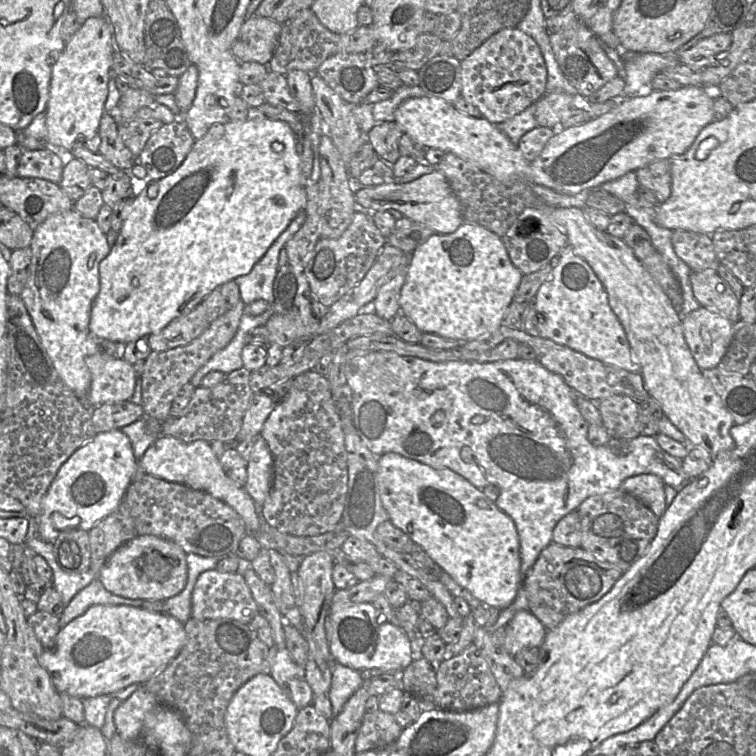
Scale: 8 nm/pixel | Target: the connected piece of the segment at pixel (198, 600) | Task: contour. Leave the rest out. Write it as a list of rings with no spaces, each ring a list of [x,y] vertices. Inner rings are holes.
[[[202,572],[192,592],[191,617],[198,620],[232,619],[249,624],[259,613],[252,593],[240,572]]]

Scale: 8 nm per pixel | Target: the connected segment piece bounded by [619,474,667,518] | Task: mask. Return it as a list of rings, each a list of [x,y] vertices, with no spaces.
[[[640,474],[625,479],[619,489],[638,498],[659,518],[667,508],[665,485],[657,475]]]

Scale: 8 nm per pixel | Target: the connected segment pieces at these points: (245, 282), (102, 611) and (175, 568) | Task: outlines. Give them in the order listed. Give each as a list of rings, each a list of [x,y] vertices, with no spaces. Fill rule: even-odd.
[[[299,211],[287,228],[276,238],[261,259],[251,271],[237,277],[240,298],[245,305],[263,299],[272,305],[274,302],[273,284],[279,269],[278,260],[280,250],[286,242],[301,228],[306,220],[305,211]]]
[[[94,605],[60,629],[55,646],[43,650],[40,663],[59,693],[84,699],[112,694],[156,677],[185,642],[184,625],[165,612],[128,605]]]
[[[137,535],[110,555],[97,579],[117,596],[165,601],[183,590],[187,572],[186,553],[180,546],[161,537]]]

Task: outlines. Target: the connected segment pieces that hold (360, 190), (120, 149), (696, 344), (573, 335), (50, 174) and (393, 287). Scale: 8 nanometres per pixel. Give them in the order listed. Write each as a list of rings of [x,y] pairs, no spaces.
[[[439,170],[425,174],[409,183],[384,182],[377,186],[359,187],[356,185],[355,202],[359,209],[366,212],[395,209],[405,217],[422,223],[439,234],[455,232],[465,219],[462,206],[452,191],[446,177]]]
[[[104,112],[98,129],[101,137],[98,153],[120,170],[130,171],[136,164],[137,157],[123,143],[117,126],[118,124],[113,116],[110,113]]]
[[[706,307],[683,316],[682,328],[693,358],[701,370],[718,366],[734,335],[734,324]]]
[[[570,244],[561,251],[559,263],[540,286],[534,305],[541,337],[569,347],[610,366],[641,373],[623,325],[611,309],[603,284],[591,266],[573,252]]]
[[[46,146],[39,150],[23,150],[17,167],[20,178],[39,178],[60,184],[65,158],[58,150]]]
[[[408,267],[401,268],[379,288],[372,303],[372,311],[379,317],[391,321],[400,312],[400,292],[406,279]]]

